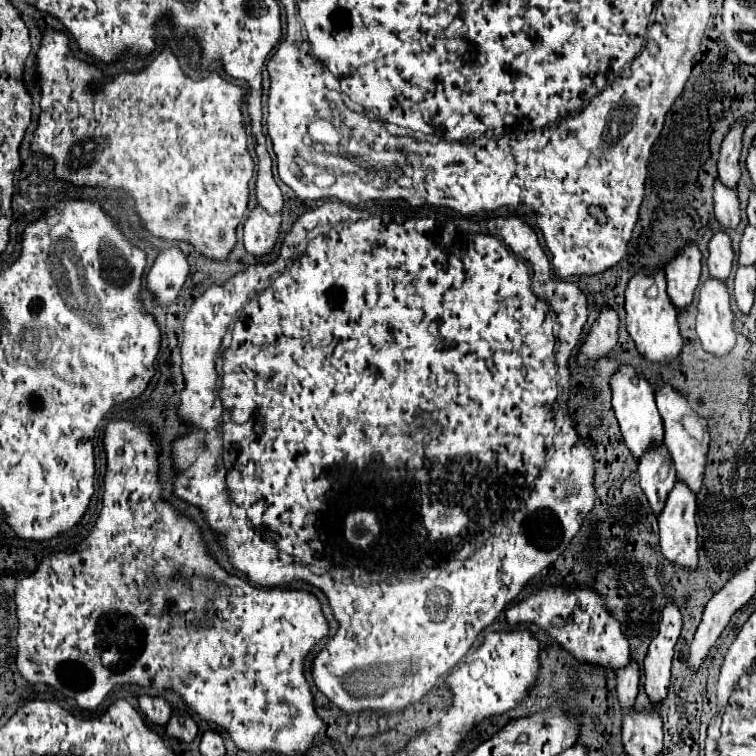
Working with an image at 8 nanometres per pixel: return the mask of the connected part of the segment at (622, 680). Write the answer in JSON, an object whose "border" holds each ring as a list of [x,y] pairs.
{"border":[[[632,659],[626,665],[626,669],[616,669],[616,691],[624,713],[628,713],[634,707],[634,699],[638,695],[638,677],[640,677],[640,669]]]}

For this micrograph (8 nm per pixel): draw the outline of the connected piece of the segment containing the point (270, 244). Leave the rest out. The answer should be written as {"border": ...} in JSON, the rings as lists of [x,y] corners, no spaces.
{"border":[[[256,205],[244,221],[244,247],[250,255],[262,257],[274,249],[280,229],[280,215],[270,215]]]}

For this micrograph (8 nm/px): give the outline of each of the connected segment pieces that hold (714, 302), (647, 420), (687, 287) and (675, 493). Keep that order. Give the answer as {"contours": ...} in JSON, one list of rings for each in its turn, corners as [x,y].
{"contours":[[[[706,279],[700,287],[696,333],[708,353],[714,357],[724,357],[736,343],[734,315],[730,311],[730,295],[726,283],[716,279]]],[[[618,367],[614,371],[614,375],[610,377],[610,389],[612,389],[612,409],[616,413],[624,443],[632,451],[634,459],[638,459],[648,447],[658,445],[660,439],[664,437],[662,419],[660,419],[660,413],[658,413],[656,401],[654,401],[654,389],[644,377],[640,377],[640,381],[634,385],[628,379],[628,367]]],[[[688,243],[672,261],[666,263],[664,273],[668,281],[668,295],[676,307],[686,307],[692,301],[700,279],[700,259],[702,255],[698,247]]],[[[676,481],[668,501],[658,515],[660,525],[660,547],[666,559],[682,567],[696,567],[698,543],[696,543],[696,497],[688,491],[684,481]]]]}

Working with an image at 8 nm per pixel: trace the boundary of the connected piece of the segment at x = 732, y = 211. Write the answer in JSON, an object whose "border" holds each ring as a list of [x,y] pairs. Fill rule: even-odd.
{"border":[[[720,179],[714,181],[714,213],[724,229],[734,229],[740,223],[740,207],[738,207],[736,189],[726,187]]]}

